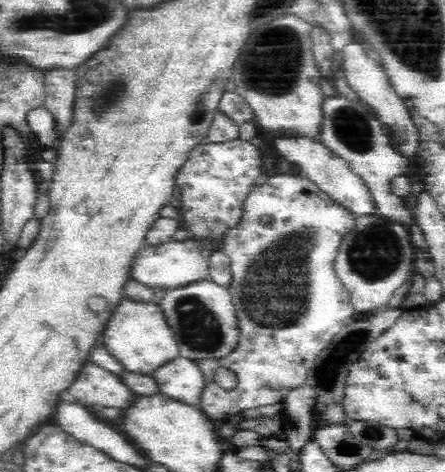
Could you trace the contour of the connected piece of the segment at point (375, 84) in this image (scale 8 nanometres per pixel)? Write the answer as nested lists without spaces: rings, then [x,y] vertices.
[[[351,40],[349,44],[342,47],[339,51],[343,55],[341,62],[348,85],[354,91],[357,91],[358,100],[370,110],[373,110],[382,124],[385,124],[389,128],[388,136],[390,137],[390,142],[393,142],[393,146],[403,156],[418,159],[422,142],[419,139],[420,134],[417,123],[409,115],[405,104],[399,99],[395,89],[389,83],[386,71],[381,69],[375,61],[369,59],[369,56],[365,55],[363,48]]]

